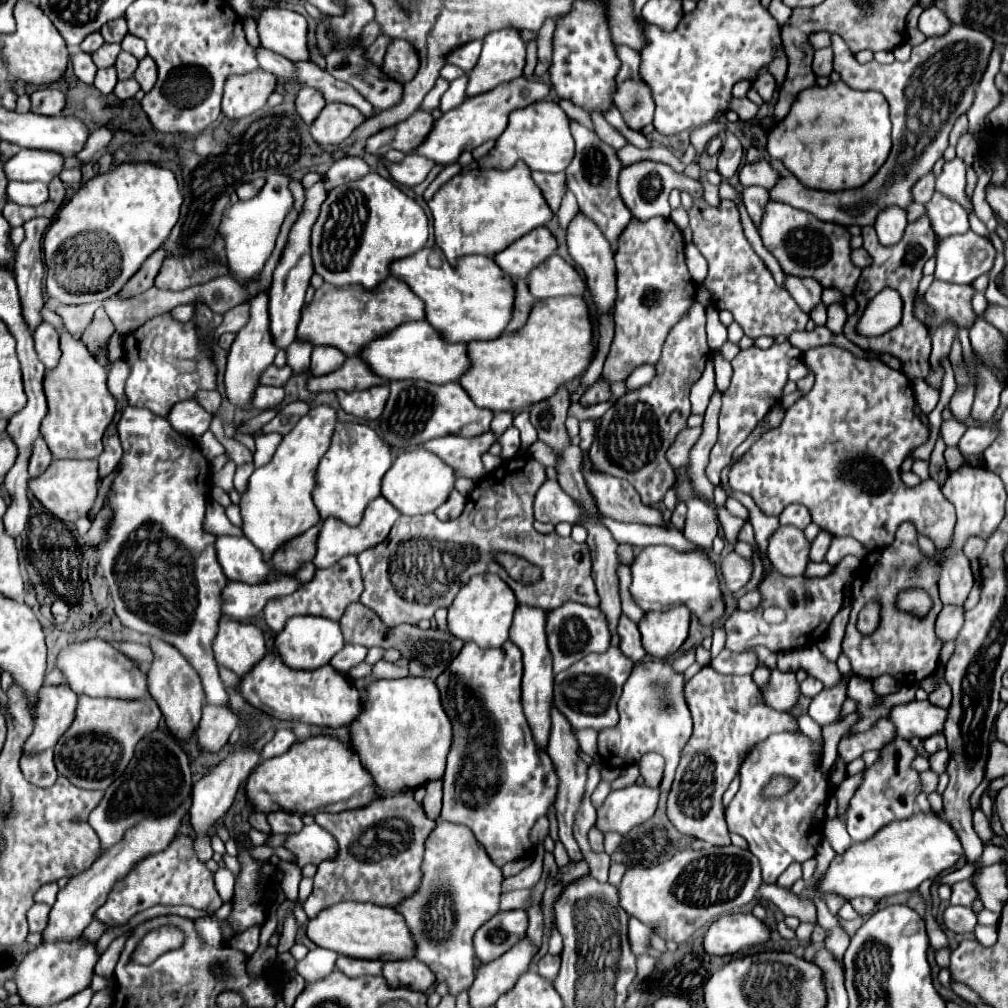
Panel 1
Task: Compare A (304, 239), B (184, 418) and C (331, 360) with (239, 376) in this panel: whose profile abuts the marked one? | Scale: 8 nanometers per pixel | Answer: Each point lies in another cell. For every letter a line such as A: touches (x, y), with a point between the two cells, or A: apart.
A: touches (269, 322)
B: apart
C: apart

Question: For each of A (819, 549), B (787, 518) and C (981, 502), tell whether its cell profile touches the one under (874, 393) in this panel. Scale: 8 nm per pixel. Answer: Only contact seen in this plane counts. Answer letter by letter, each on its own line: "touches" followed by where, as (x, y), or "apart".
A: touches (827, 532)
B: touches (800, 504)
C: touches (955, 512)

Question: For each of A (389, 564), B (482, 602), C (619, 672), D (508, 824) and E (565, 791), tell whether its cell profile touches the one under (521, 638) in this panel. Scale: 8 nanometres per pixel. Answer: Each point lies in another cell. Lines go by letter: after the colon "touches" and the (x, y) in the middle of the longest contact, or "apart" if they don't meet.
A: touches (533, 607)
B: touches (511, 622)
C: touches (552, 691)
D: touches (521, 697)
E: touches (550, 729)

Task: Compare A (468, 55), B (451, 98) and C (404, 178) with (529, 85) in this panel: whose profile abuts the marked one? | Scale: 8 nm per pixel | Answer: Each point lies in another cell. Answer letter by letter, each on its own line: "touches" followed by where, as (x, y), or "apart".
A: apart
B: touches (454, 107)
C: touches (423, 157)

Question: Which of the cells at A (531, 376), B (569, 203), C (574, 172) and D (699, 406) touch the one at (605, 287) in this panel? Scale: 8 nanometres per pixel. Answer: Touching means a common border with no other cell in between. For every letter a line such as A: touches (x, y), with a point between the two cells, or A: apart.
A: touches (592, 309)
B: touches (571, 218)
C: touches (598, 228)
D: apart

